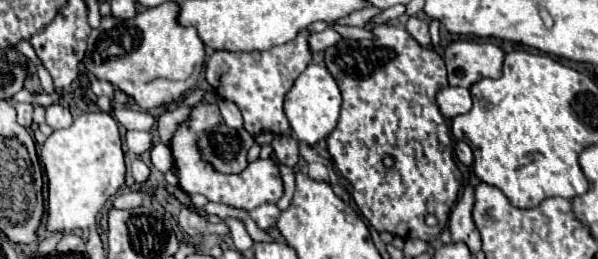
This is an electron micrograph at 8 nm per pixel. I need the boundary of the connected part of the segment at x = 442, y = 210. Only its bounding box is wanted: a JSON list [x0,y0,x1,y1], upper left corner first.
[325,23,461,241]

